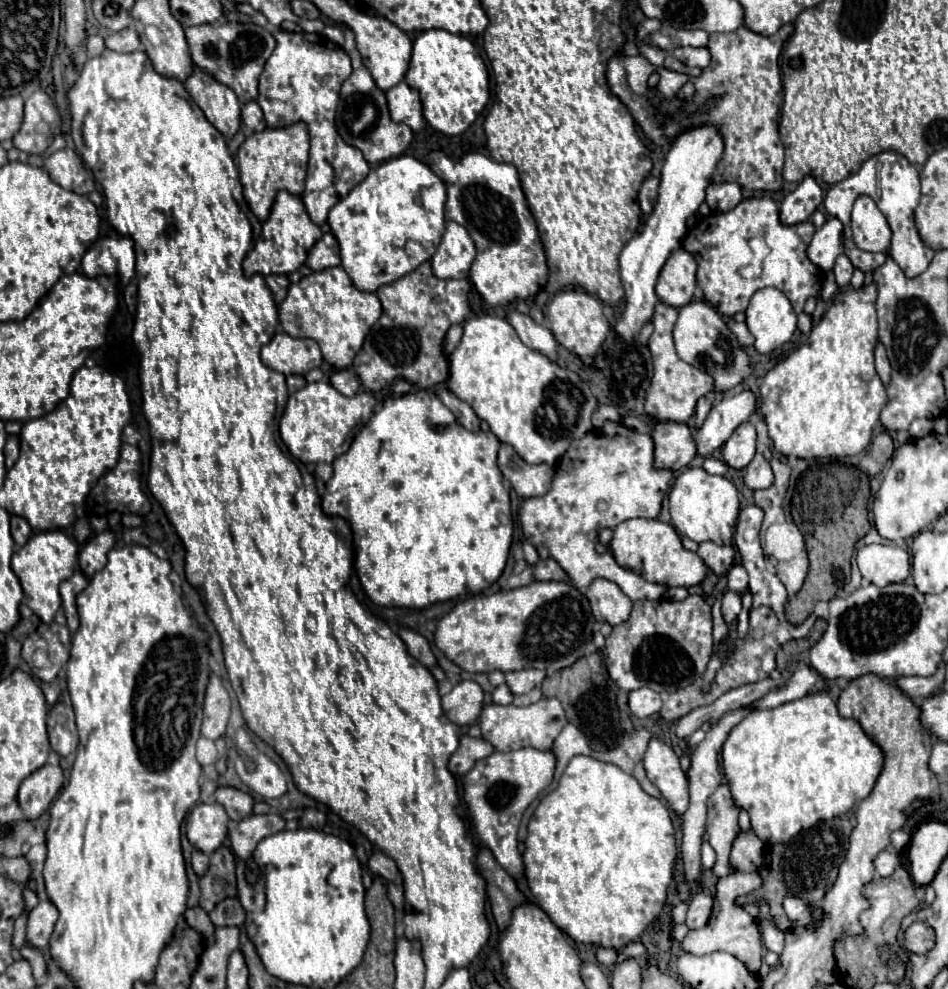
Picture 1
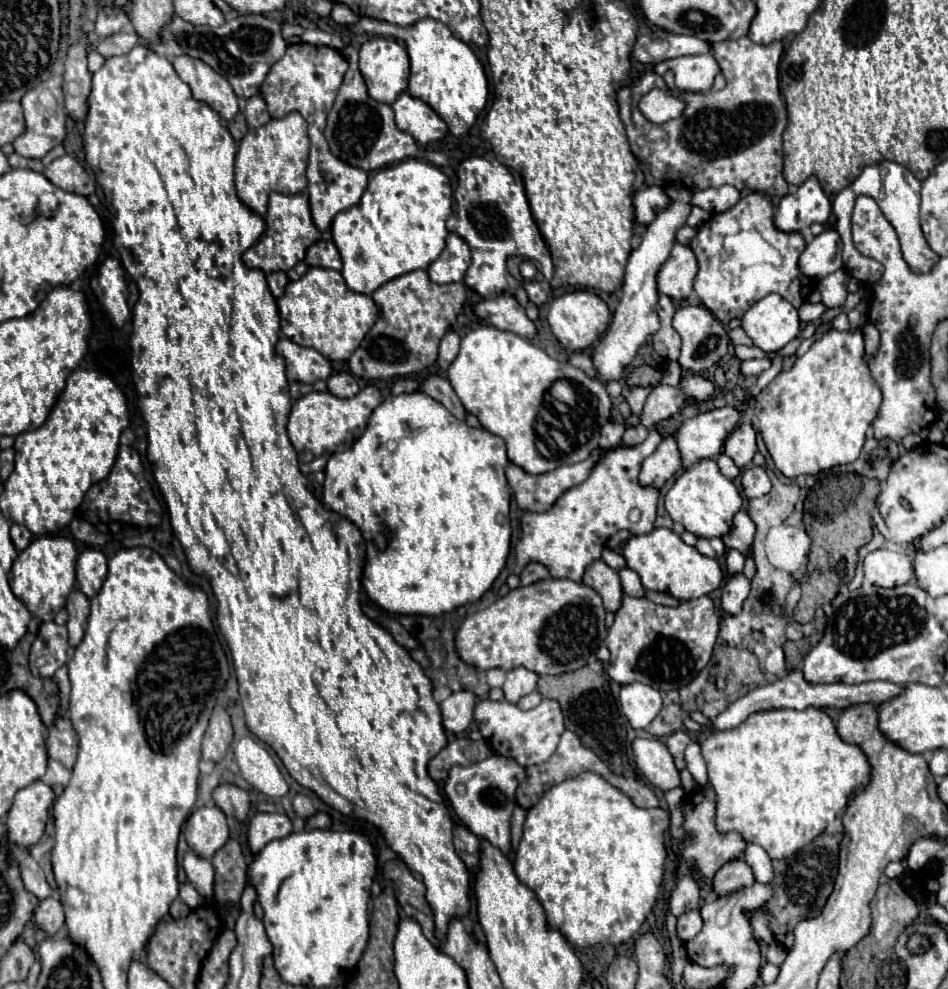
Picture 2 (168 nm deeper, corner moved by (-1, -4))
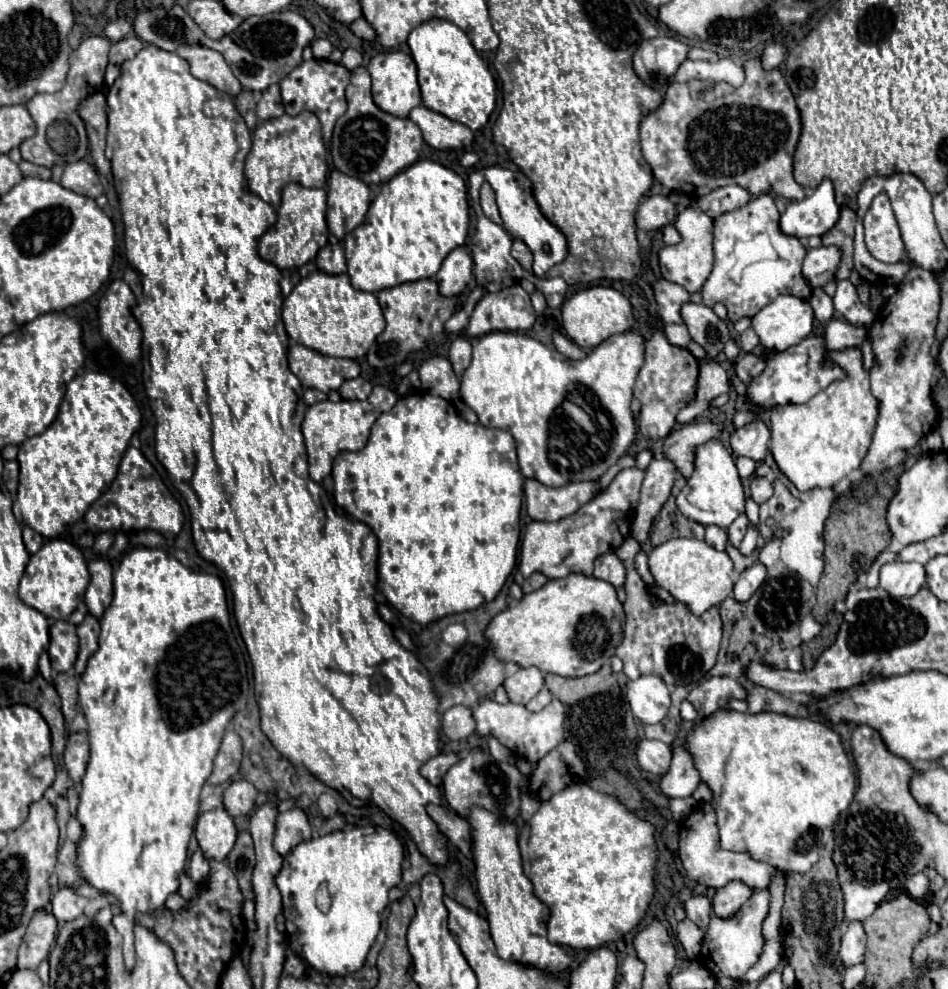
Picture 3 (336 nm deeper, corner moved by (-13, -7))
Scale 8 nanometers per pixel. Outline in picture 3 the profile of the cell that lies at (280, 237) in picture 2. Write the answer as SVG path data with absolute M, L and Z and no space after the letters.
M288 184L282 192L282 204L278 208L278 222L268 230L258 244L258 254L262 260L272 262L280 270L300 268L314 260L318 250L328 242L326 226L326 190L322 188L302 188L300 184Z

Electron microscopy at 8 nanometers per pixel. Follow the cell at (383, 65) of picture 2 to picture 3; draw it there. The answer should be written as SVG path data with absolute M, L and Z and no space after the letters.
M388 50L388 52L376 54L370 60L370 64L368 64L368 72L372 76L372 96L374 96L374 102L384 112L390 112L394 116L406 118L414 106L422 104L418 78L416 78L418 70L416 70L416 62L412 60L410 54L406 54L402 50Z

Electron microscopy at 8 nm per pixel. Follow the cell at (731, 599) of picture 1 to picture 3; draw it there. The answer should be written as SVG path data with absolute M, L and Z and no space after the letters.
M754 564L750 568L746 568L740 576L738 582L734 584L734 598L738 602L746 602L750 600L750 596L760 588L760 584L766 578L766 568L762 564Z

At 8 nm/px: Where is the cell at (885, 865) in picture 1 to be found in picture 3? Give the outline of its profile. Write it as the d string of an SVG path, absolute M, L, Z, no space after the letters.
M918 872L918 874L914 874L914 876L910 876L906 880L906 890L916 900L920 900L928 892L928 888L930 888L930 882L928 882L928 878L926 878L924 872Z

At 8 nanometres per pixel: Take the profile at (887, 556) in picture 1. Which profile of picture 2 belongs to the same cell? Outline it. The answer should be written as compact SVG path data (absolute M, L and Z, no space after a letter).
M878 549L866 555L864 575L866 581L878 587L898 587L906 585L912 577L912 561L904 553L892 553L888 549Z

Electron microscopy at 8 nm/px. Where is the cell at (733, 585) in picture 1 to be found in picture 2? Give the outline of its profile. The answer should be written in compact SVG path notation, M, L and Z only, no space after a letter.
M728 549L728 553L726 553L726 565L728 565L728 571L732 575L740 573L744 569L744 555L738 553L738 549Z

